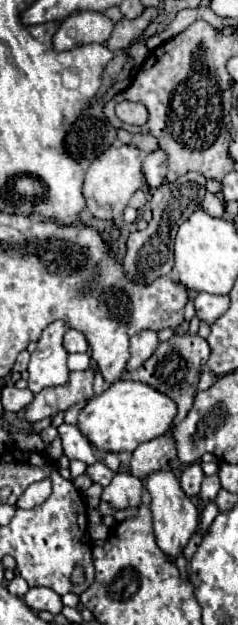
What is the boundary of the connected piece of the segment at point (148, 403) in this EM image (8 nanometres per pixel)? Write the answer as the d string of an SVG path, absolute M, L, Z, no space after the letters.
M119 380L111 384L103 394L93 396L87 402L87 406L81 410L79 416L79 430L99 450L133 452L139 444L169 432L175 416L177 416L177 404L163 392L137 380Z

